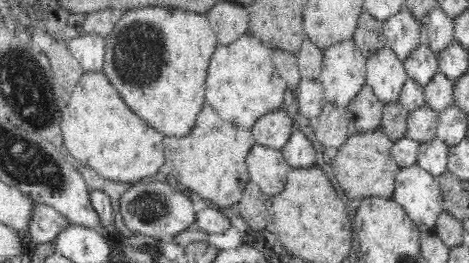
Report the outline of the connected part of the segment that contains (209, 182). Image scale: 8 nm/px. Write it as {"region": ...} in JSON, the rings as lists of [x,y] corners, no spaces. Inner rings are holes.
{"region":[[[206,103],[186,137],[163,138],[165,163],[171,169],[169,177],[178,181],[179,187],[187,193],[197,194],[207,204],[214,203],[218,209],[236,208],[249,180],[245,159],[255,142],[252,131],[240,127],[222,129],[222,119],[218,117],[216,109]]]}

